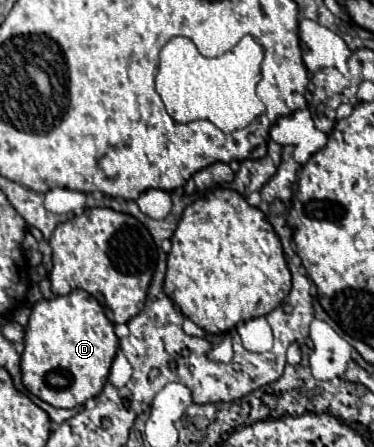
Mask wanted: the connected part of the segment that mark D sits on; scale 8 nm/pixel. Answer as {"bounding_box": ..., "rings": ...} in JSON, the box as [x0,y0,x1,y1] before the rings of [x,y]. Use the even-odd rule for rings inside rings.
{"bounding_box":[21,290,119,408],"rings":[[[85,290],[41,300],[33,306],[25,326],[25,350],[21,354],[23,386],[55,408],[83,406],[103,390],[117,350],[119,338],[113,332],[113,324],[105,318],[101,304]]]}

